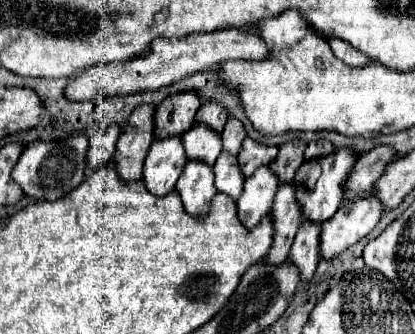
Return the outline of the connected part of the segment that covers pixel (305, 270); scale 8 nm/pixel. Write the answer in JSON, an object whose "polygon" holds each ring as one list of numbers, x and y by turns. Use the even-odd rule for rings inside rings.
{"polygon":[[306,220,300,226,300,230,294,238,294,244,290,248,288,256,298,266,300,276,302,276,302,284,312,278,312,274,318,266,318,260,320,260,320,232,322,232,320,224]]}

